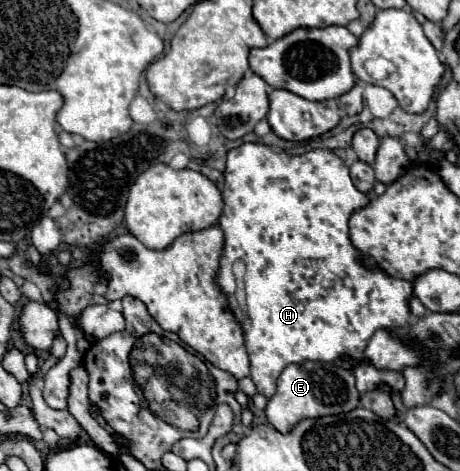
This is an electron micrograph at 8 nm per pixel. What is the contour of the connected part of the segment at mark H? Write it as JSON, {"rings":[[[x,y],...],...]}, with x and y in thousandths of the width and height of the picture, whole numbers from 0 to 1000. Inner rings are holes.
{"rings":[[[530,304],[496,325],[487,376],[487,448],[478,461],[487,529],[478,541],[478,571],[465,584],[465,601],[474,605],[478,622],[491,626],[491,652],[500,652],[530,703],[535,741],[548,758],[543,805],[552,809],[561,834],[587,847],[600,834],[604,796],[630,771],[713,771],[743,754],[757,754],[770,766],[787,766],[791,737],[822,699],[874,707],[891,694],[896,665],[887,643],[900,626],[896,601],[852,592],[830,575],[770,567],[783,558],[783,537],[757,507],[757,465],[765,448],[800,431],[800,414],[765,393],[757,355],[739,333],[713,316],[630,329],[570,304]],[[517,550],[535,558],[526,588],[526,635],[517,635],[517,597],[504,580],[504,558]]]}

